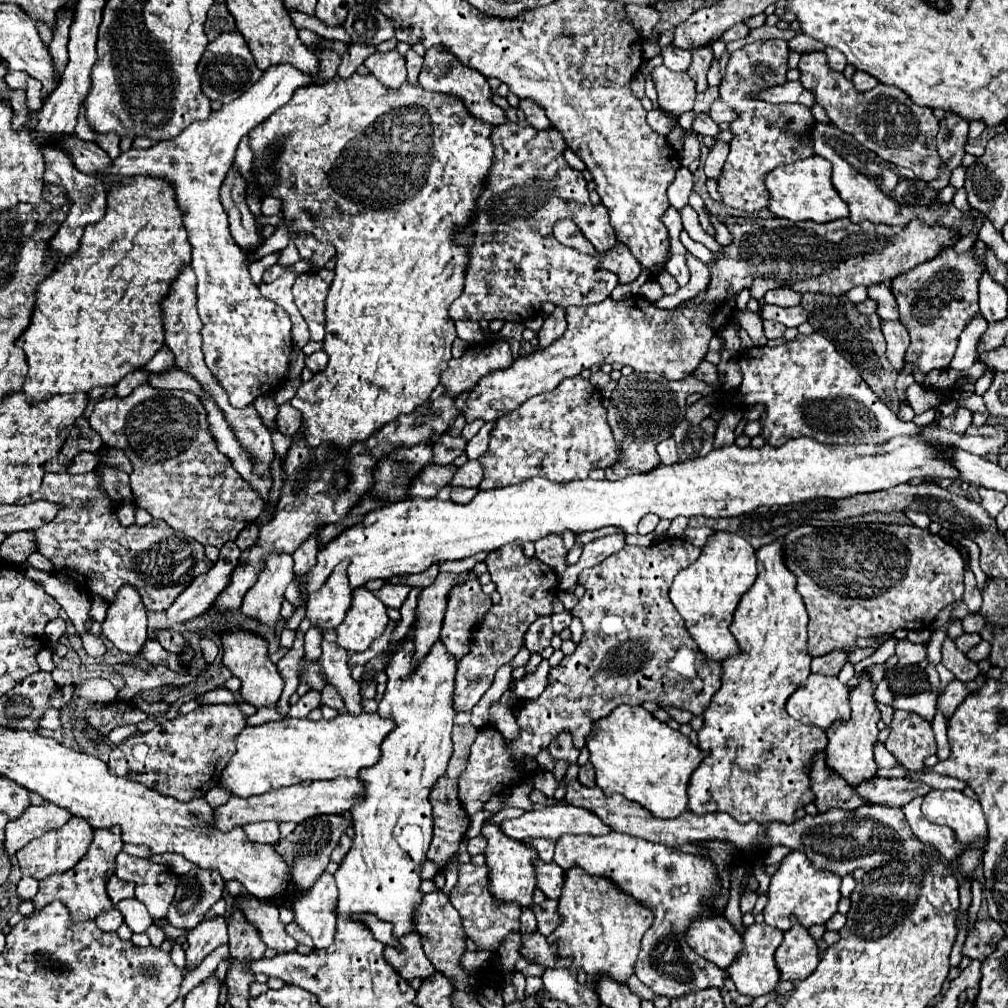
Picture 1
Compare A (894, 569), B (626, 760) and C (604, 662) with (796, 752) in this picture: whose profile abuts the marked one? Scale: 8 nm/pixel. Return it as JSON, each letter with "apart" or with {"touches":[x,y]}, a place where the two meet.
{"A":{"touches":[799,595]},"B":{"touches":[693,772]},"C":{"touches":[713,695]}}

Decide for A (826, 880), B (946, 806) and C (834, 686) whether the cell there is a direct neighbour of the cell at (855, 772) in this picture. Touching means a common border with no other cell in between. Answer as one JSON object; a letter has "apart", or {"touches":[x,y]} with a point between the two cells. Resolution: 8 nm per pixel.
{"A":"apart","B":"apart","C":{"touches":[848,715]}}

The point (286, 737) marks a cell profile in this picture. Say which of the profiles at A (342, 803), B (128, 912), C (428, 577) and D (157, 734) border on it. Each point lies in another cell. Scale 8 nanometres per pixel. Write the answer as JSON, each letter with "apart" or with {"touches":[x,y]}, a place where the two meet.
{"A":{"touches":[292,785]},"B":"apart","C":"apart","D":{"touches":[232,755]}}

